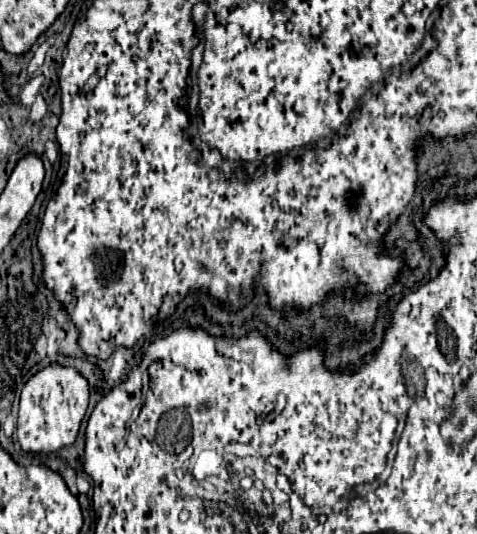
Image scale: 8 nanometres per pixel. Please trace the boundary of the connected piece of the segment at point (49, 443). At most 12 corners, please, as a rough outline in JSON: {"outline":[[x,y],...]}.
{"outline":[[49,365],[23,391],[17,439],[25,453],[75,443],[89,385]]}

